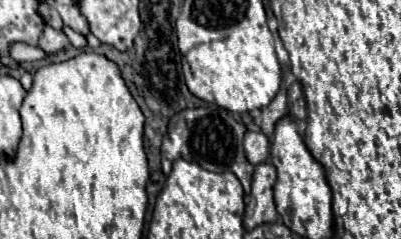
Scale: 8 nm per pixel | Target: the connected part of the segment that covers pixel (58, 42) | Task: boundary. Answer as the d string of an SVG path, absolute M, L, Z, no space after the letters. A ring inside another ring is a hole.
M51 26L43 28L43 34L39 38L39 48L41 50L45 50L45 52L59 52L67 44L69 44L69 40L67 40L67 36L63 32L53 30Z

